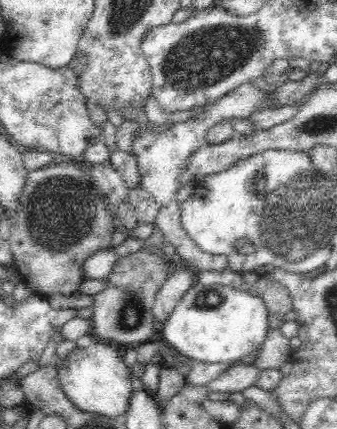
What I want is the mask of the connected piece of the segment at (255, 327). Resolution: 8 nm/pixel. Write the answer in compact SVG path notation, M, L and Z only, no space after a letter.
M198 285L190 287L182 301L174 307L172 315L160 329L158 339L172 345L176 351L202 363L234 363L238 365L252 351L260 351L266 335L270 333L268 309L260 295L240 291L236 287L222 287L204 291Z

